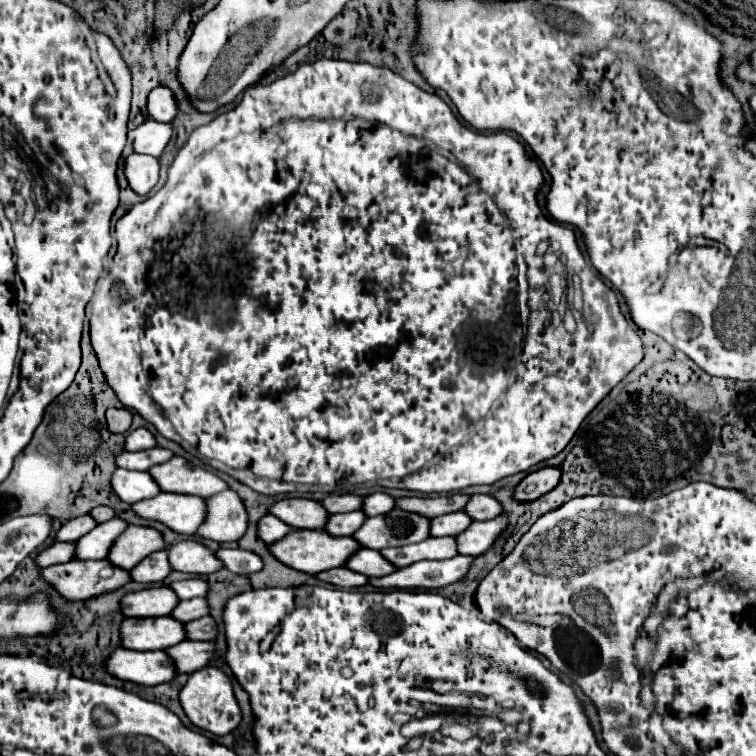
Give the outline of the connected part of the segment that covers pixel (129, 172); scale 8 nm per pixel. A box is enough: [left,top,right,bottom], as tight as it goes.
[123,154,159,196]

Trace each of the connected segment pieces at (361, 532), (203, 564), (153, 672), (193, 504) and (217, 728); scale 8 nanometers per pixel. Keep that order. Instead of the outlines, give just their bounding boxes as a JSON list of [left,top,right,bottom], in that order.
[[353,508,429,550],[167,540,221,576],[105,648,175,686],[131,494,205,536],[179,668,241,736]]

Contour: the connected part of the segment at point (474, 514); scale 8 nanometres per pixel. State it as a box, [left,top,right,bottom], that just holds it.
[463,494,501,522]

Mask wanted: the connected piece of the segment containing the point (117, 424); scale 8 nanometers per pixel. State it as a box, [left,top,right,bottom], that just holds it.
[105,408,131,434]

